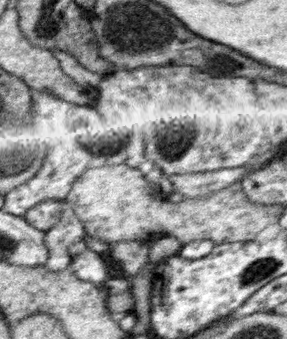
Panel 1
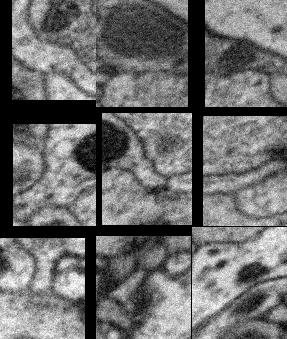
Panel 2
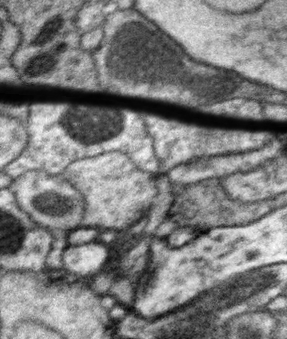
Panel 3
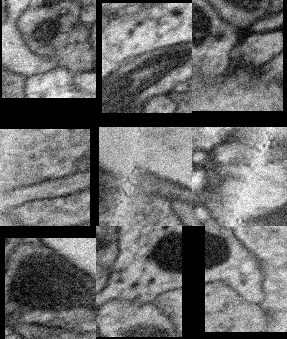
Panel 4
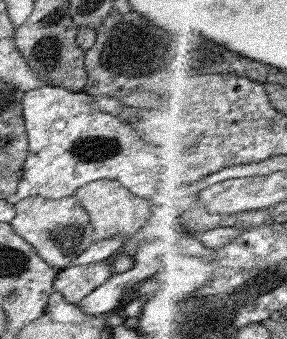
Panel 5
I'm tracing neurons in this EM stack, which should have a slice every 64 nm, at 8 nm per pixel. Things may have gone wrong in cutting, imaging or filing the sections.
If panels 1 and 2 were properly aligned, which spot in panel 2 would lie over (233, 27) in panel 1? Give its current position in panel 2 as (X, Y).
(248, 17)

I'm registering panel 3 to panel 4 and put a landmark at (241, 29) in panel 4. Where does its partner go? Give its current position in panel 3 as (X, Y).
(59, 241)

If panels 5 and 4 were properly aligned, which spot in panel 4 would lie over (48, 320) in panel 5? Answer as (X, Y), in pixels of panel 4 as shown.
(225, 91)

